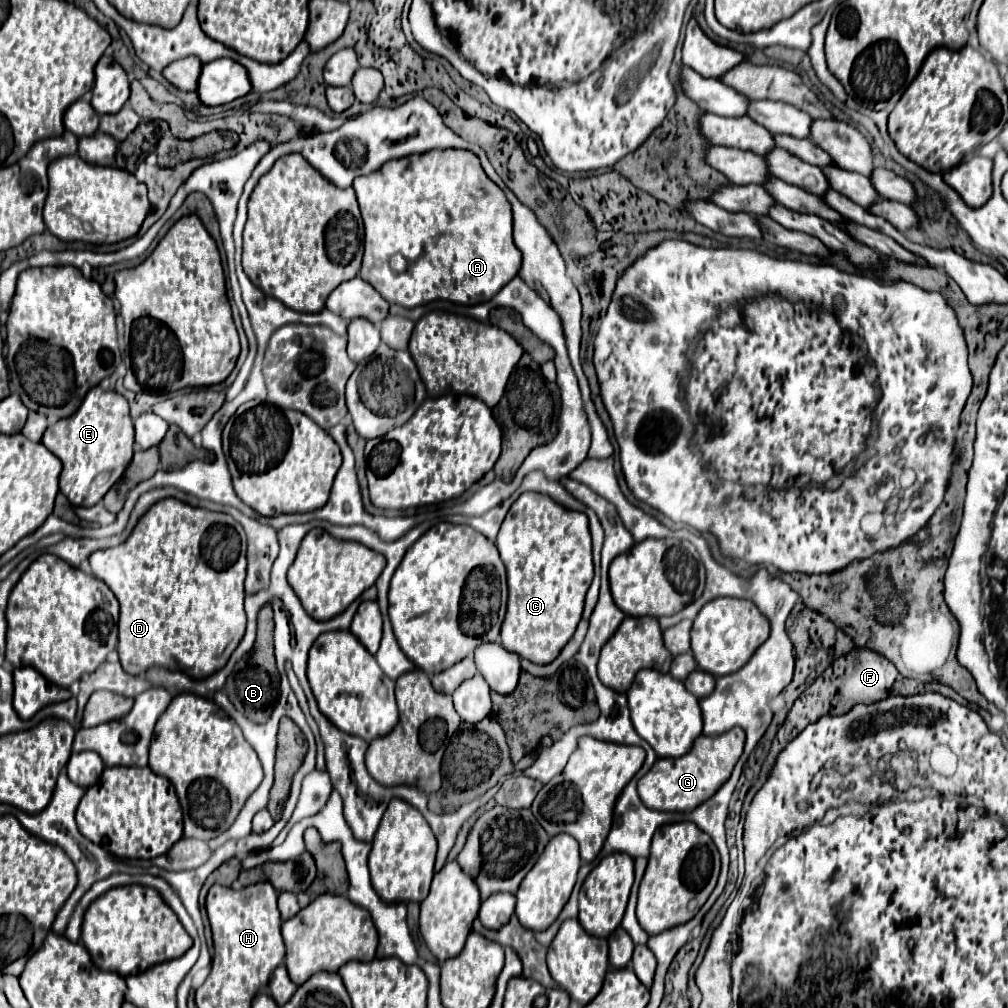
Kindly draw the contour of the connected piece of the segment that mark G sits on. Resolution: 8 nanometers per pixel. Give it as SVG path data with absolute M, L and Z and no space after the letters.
M735 726L719 736L699 736L689 754L681 758L657 758L653 768L639 780L637 790L643 804L663 812L691 812L695 806L711 798L719 786L731 776L735 762L743 754L745 732Z

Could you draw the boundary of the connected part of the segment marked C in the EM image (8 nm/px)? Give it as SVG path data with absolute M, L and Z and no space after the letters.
M525 492L509 508L495 544L501 552L501 560L507 568L507 584L509 584L507 614L505 614L505 622L501 626L503 646L509 652L519 654L521 658L525 658L533 664L545 666L559 656L559 652L569 642L569 638L573 636L573 632L581 620L585 594L593 580L589 520L583 512L571 512L563 506L557 506L549 496L543 496L537 492Z

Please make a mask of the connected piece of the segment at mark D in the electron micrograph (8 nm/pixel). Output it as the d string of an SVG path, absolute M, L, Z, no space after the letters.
M167 498L147 510L127 542L91 554L89 564L93 574L103 580L119 600L117 652L123 670L129 674L145 674L147 668L161 666L167 670L183 670L195 680L203 680L227 664L227 658L231 658L245 634L245 532L239 522L227 514L207 512Z

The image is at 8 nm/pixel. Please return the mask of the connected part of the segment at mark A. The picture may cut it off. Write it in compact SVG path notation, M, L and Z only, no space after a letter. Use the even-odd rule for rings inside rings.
M431 150L383 164L369 176L359 176L353 182L359 210L365 226L365 254L361 264L361 278L369 282L389 304L417 308L433 300L449 300L455 304L481 304L491 300L511 278L517 276L521 254L511 236L511 204L503 190L487 178L479 158L467 150ZM447 238L445 266L435 264L431 248L439 248Z

